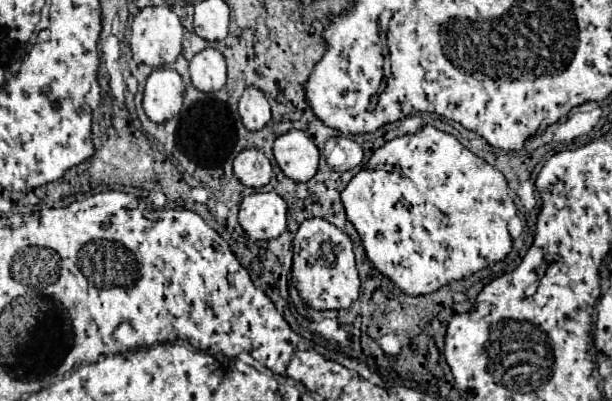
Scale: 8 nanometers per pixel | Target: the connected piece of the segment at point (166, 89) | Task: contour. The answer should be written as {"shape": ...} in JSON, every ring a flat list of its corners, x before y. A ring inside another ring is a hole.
{"shape":[[157,68,151,72,143,92,143,110,153,122,165,122,173,118,183,106,185,84,179,72,169,68]]}

